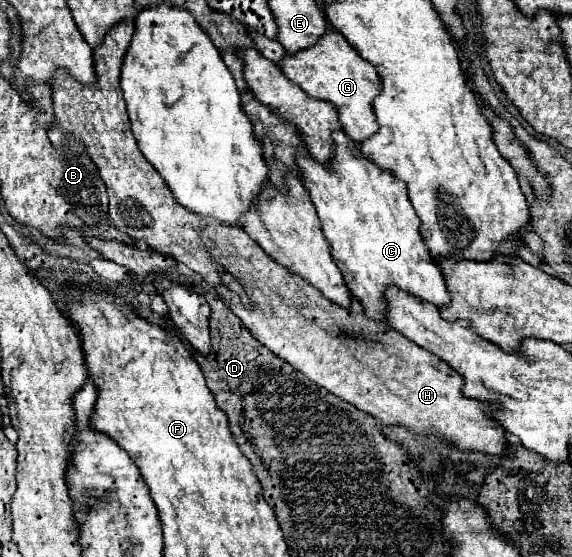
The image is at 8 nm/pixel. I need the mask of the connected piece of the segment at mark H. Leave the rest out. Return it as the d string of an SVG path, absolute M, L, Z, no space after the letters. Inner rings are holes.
M134 18L114 24L114 28L104 34L100 48L96 46L94 50L96 82L92 86L80 84L62 68L52 74L54 122L48 132L50 142L58 146L68 136L76 136L86 144L88 156L108 188L110 218L114 220L114 226L122 234L128 234L134 240L144 240L152 250L172 256L176 262L182 262L200 274L262 346L292 364L312 382L354 404L358 410L376 416L388 426L402 424L418 434L434 432L444 444L454 444L458 450L506 456L506 434L486 424L492 416L484 412L480 402L462 396L460 388L464 382L446 362L416 346L388 324L326 300L312 284L268 258L241 226L194 214L182 204L176 204L168 184L142 156L136 144L118 84L122 58L132 34ZM220 270L238 278L252 300L252 308L244 308L240 296L220 284Z

